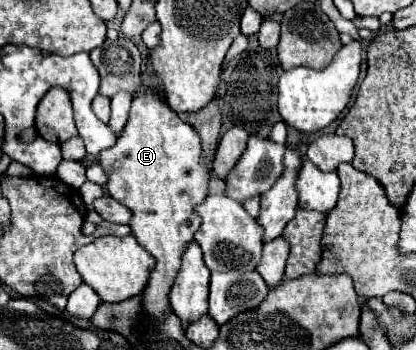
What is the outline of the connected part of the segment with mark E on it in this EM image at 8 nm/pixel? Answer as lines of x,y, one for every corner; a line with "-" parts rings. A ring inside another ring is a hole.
156,93
134,95
124,131
114,147
100,153
100,165
108,175
110,197
132,211
132,235
154,255
156,267
144,289
144,311
160,319
168,311
168,291
180,267
180,255
200,227
194,205
208,197
210,169
202,163
200,135
182,121

